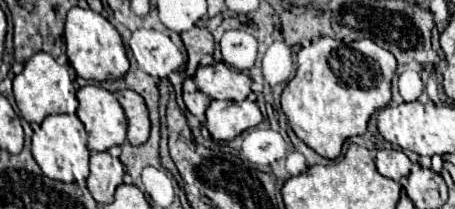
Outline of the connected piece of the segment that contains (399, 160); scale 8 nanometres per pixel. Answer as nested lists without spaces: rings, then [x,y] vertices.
[[[378,150],[378,158],[376,158],[376,168],[382,176],[400,182],[402,178],[406,178],[412,170],[412,162],[408,160],[408,156],[402,150]]]

